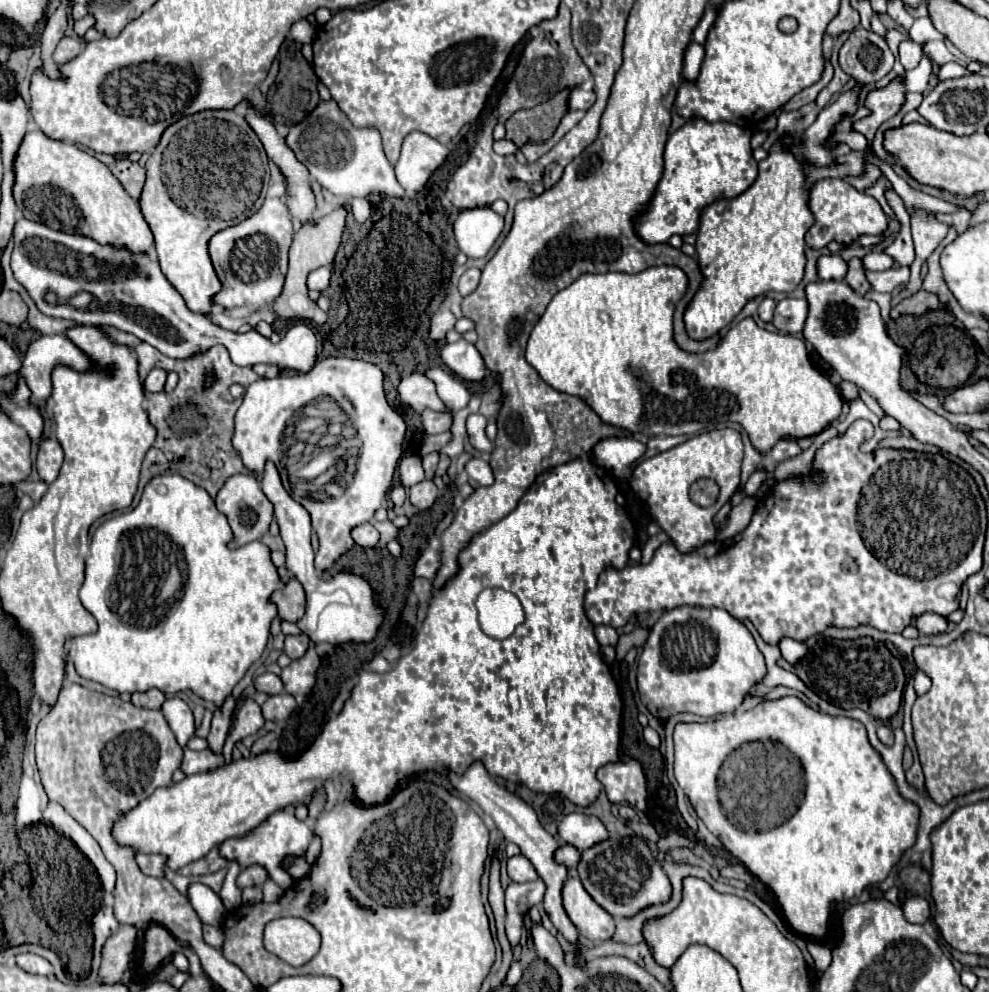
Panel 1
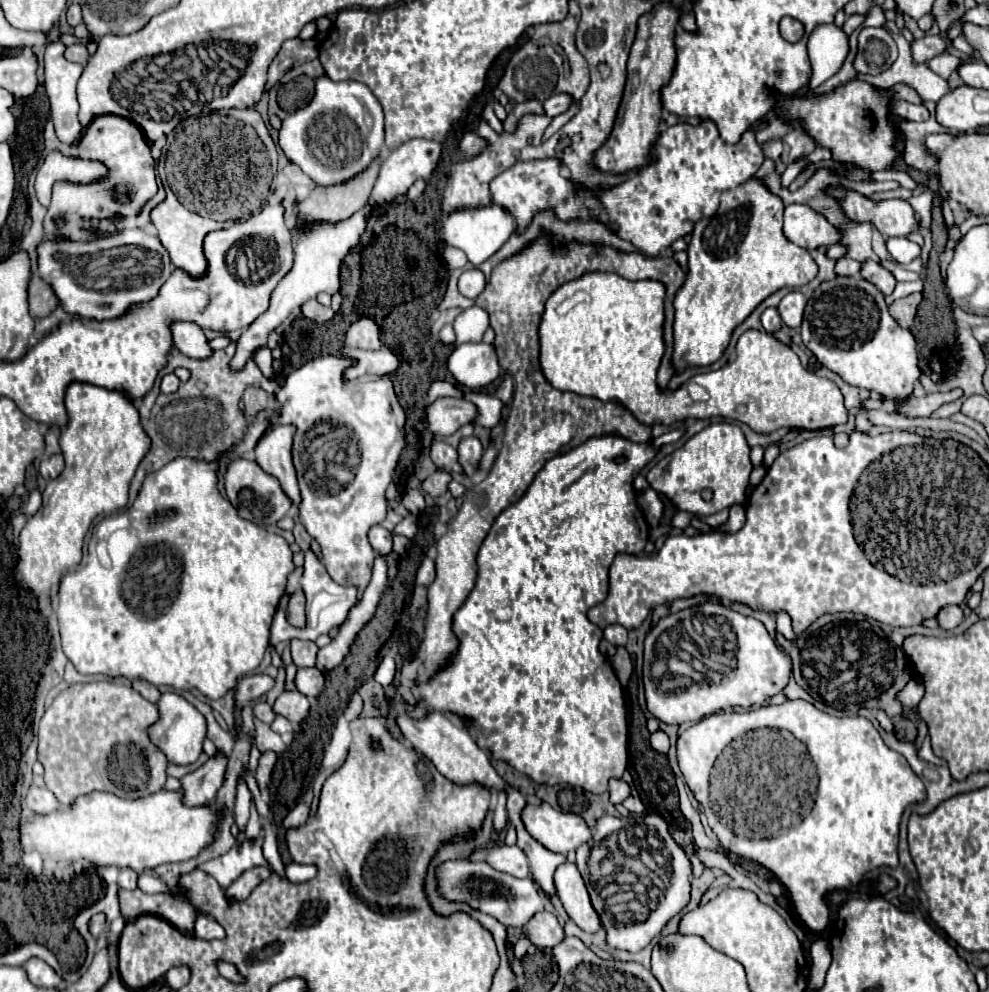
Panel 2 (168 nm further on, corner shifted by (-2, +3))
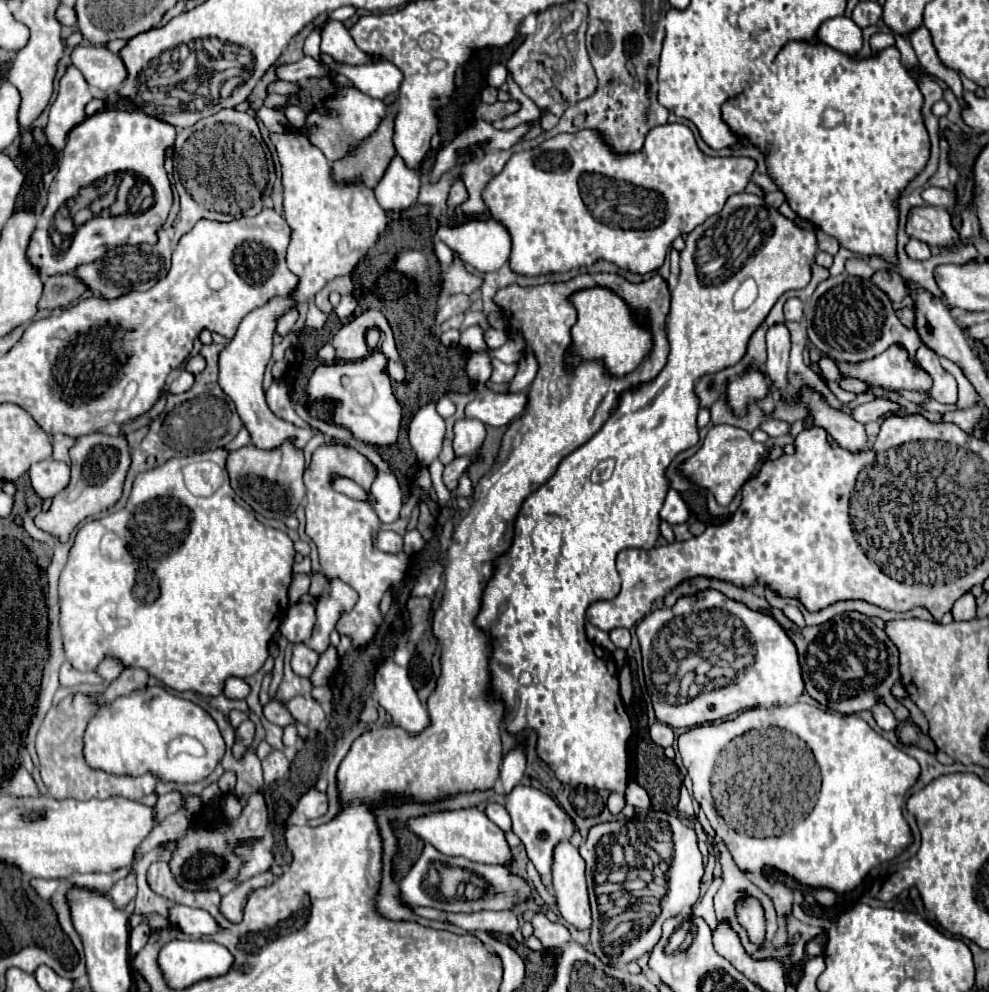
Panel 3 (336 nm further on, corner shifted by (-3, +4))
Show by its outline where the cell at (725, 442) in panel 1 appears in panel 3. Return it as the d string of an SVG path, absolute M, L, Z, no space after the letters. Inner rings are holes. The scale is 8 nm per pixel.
M721 424L721 426L713 426L709 430L703 446L699 448L699 452L695 456L691 456L681 466L681 472L687 478L691 478L695 484L707 488L709 492L715 492L715 498L719 504L729 506L733 496L753 476L753 472L759 466L763 456L765 456L765 444L755 442L747 430Z

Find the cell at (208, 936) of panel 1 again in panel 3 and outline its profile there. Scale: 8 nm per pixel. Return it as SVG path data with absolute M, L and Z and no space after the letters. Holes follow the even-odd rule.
M171 904L169 920L173 926L181 928L185 934L193 938L203 938L217 932L217 922L209 916L209 912L199 908L189 908L183 904Z

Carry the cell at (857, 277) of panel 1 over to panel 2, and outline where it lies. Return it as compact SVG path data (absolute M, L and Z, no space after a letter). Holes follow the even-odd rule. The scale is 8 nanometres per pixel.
M866 261L866 263L862 263L860 275L862 275L866 281L870 281L872 285L876 285L884 295L890 295L890 293L894 291L896 281L894 281L892 273L890 273L888 269L884 269L884 267L882 267L880 263L876 263L876 261Z

